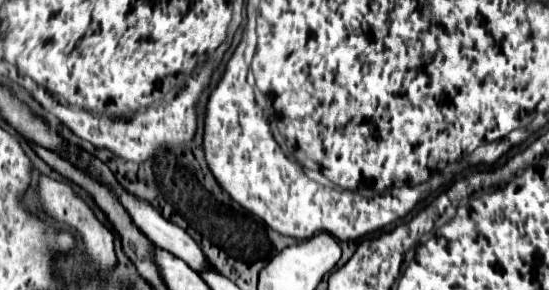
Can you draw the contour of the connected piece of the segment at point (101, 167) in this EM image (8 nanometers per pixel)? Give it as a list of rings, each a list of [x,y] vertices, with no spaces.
[[[91,157],[91,169],[93,171],[89,171],[93,177],[101,177],[103,181],[107,181],[107,183],[111,183],[113,185],[113,193],[119,197],[119,201],[123,203],[123,207],[127,209],[127,213],[131,215],[131,219],[133,219],[133,223],[159,247],[159,249],[165,249],[165,251],[169,251],[169,253],[173,253],[175,257],[179,257],[179,259],[183,259],[185,263],[189,263],[189,267],[193,269],[193,271],[197,271],[197,273],[201,273],[201,269],[205,269],[205,265],[209,265],[209,261],[207,261],[207,257],[205,257],[205,253],[201,251],[201,247],[189,237],[189,233],[185,233],[181,227],[177,227],[175,223],[171,223],[171,221],[165,221],[163,219],[163,215],[157,211],[157,209],[153,209],[147,201],[139,201],[139,199],[135,199],[131,193],[127,193],[119,183],[117,183],[117,179],[113,177],[113,173],[109,171],[109,167],[105,165],[105,163],[101,163],[99,159],[95,159],[95,157]]]

